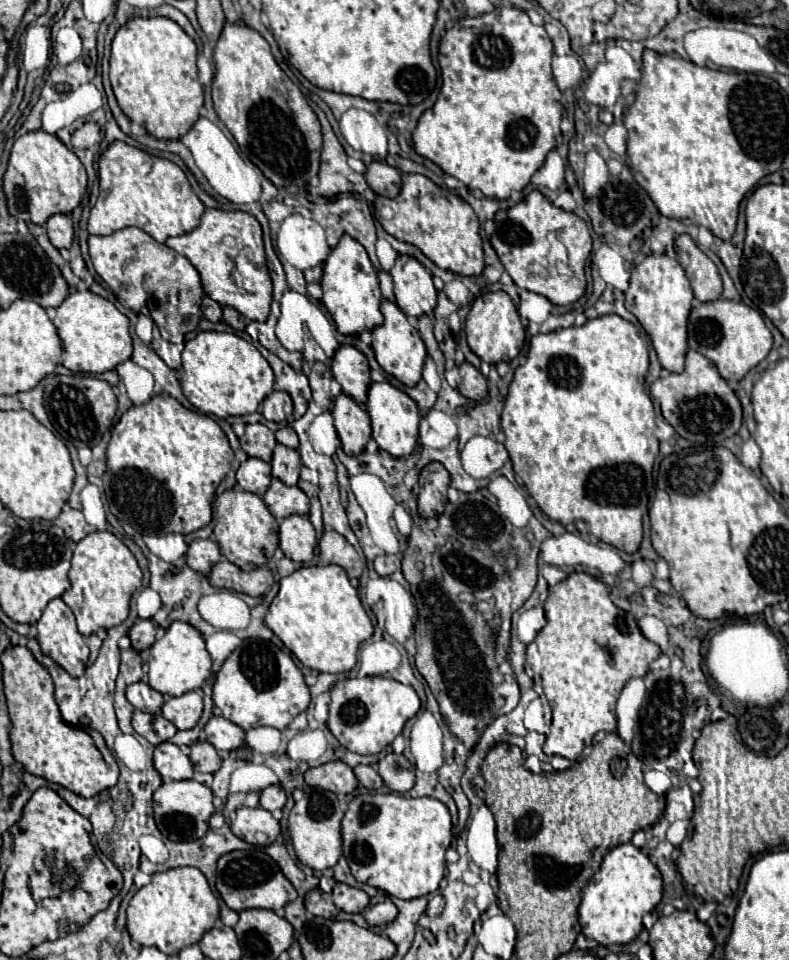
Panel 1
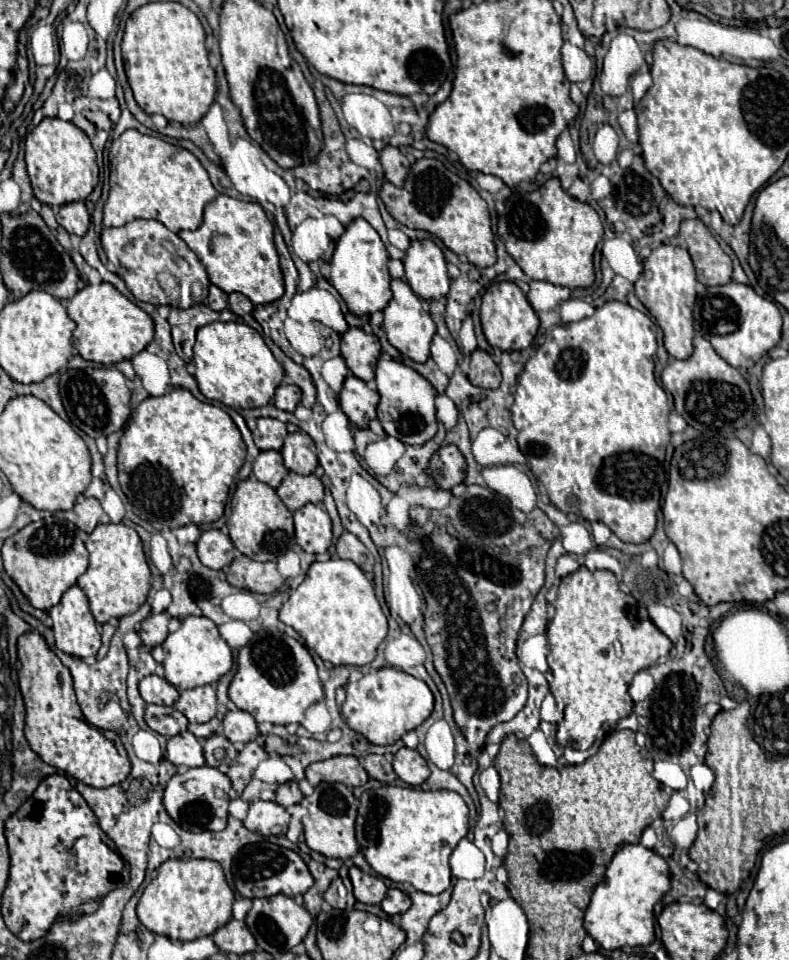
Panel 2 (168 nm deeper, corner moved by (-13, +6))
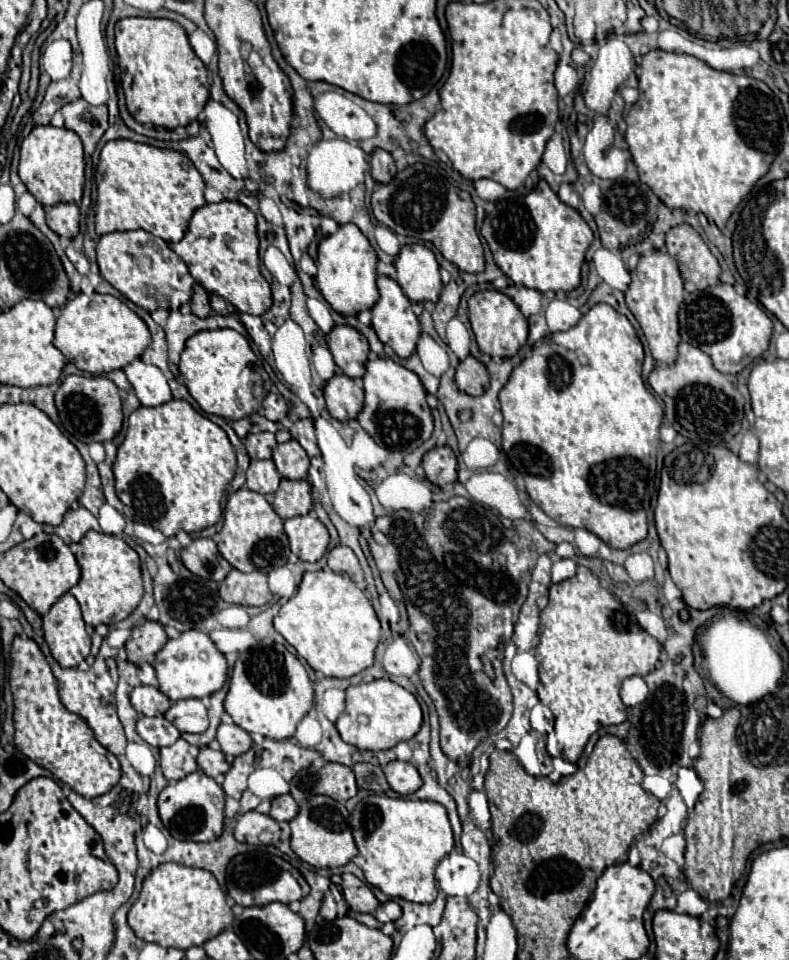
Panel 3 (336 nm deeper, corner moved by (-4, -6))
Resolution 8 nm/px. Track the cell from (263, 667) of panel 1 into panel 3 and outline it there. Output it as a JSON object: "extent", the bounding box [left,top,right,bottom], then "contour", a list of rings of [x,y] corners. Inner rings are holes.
{"extent":[225,645,313,739],"contour":[[[285,645],[253,647],[239,653],[225,697],[225,711],[239,727],[271,739],[289,739],[311,707],[313,685],[301,661]]]}

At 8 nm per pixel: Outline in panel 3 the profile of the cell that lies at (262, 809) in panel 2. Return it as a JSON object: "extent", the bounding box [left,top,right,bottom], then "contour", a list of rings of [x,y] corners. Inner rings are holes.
{"extent":[235,811,281,845],"contour":[[[247,811],[239,815],[235,825],[235,839],[251,845],[274,845],[279,841],[281,829],[275,819],[269,815]]]}

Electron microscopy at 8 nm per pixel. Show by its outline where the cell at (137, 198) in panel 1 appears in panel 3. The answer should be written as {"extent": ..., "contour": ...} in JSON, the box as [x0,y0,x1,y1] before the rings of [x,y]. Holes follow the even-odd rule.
{"extent":[95,139,205,243],"contour":[[[129,139],[105,143],[101,149],[101,167],[97,165],[95,183],[97,235],[145,229],[167,243],[177,243],[183,239],[191,215],[205,205],[203,177],[185,153],[159,149]]]}

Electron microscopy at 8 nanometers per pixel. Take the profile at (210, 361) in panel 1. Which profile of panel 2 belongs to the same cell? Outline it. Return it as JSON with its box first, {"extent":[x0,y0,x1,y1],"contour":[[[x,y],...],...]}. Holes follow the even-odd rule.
{"extent":[192,321,284,411],"contour":[[[216,321],[200,327],[193,353],[192,362],[196,367],[194,377],[200,393],[210,401],[220,401],[222,405],[238,411],[268,405],[276,387],[284,379],[282,365],[274,359],[260,333],[244,323]]]}

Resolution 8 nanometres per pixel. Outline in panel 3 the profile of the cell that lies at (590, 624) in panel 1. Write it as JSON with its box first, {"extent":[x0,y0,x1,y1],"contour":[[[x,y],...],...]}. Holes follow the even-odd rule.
{"extent":[535,567,663,763],"contour":[[[579,567],[575,577],[551,585],[549,605],[541,613],[541,625],[543,631],[539,635],[539,645],[535,647],[535,657],[539,661],[539,679],[551,699],[549,709],[555,717],[555,731],[547,737],[546,750],[551,757],[577,763],[585,743],[599,727],[617,725],[627,719],[627,707],[619,697],[621,683],[631,675],[647,675],[659,661],[663,645],[639,627],[635,615],[629,613],[587,567]]]}

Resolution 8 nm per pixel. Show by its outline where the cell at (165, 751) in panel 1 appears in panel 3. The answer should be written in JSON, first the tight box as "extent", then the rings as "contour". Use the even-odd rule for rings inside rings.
{"extent":[161,739,197,781],"contour":[[[177,739],[173,745],[161,749],[161,769],[165,779],[179,781],[197,769],[197,761],[191,745],[185,739]]]}

